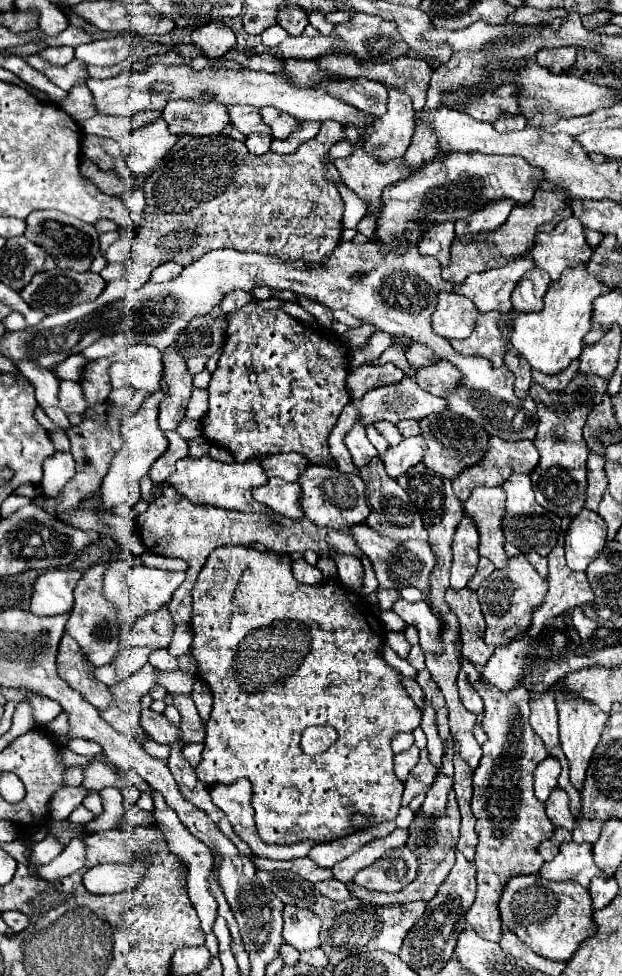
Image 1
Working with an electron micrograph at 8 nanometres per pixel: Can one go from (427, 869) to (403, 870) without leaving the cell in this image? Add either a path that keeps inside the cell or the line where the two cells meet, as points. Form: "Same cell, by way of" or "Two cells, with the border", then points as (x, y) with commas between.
Two cells, with the border (352, 882), (366, 890), (385, 893), (401, 892), (408, 884), (417, 879), (418, 871), (417, 856), (405, 845)

